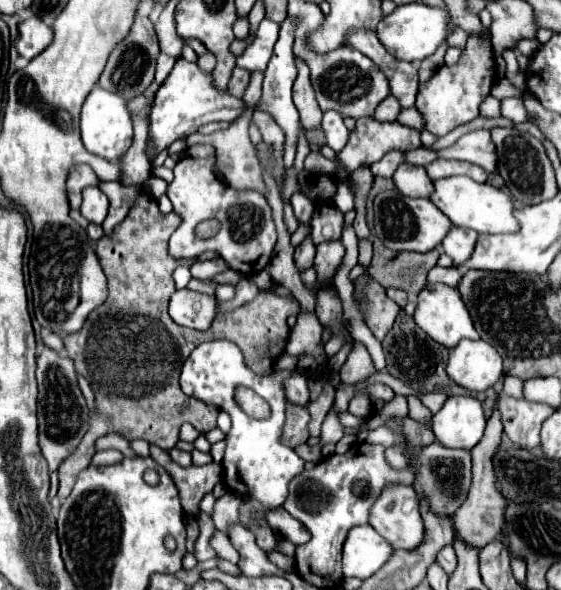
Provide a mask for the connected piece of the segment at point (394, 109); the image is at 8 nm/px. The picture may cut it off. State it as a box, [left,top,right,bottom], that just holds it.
[374,96,402,122]

